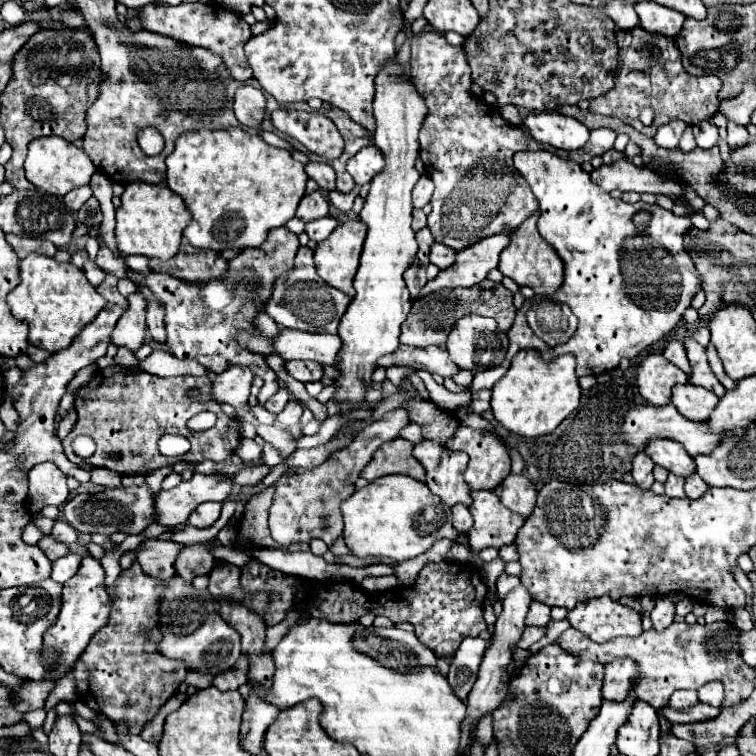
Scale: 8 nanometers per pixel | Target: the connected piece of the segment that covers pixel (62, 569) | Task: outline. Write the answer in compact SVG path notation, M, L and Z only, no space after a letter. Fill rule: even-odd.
M67 554L59 560L53 562L53 572L51 572L51 578L59 584L65 584L71 576L75 576L77 568L79 568L79 562L81 562L81 556L79 554Z

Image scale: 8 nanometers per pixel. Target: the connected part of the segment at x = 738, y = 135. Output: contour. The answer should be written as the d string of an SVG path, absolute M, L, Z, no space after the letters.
M729 124L729 126L727 126L727 132L729 132L727 142L729 142L729 146L731 146L733 150L735 150L735 148L741 148L741 146L745 146L745 144L751 142L751 136L749 136L749 132L747 132L745 126Z

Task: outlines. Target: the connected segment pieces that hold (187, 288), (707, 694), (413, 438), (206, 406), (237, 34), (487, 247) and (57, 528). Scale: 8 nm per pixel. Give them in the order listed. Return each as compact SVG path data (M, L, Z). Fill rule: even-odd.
M275 228L267 234L267 240L259 248L245 248L243 258L245 260L231 260L229 268L237 270L239 276L225 276L223 284L217 284L217 280L211 280L207 284L191 284L183 282L179 278L173 278L169 274L149 274L141 276L137 272L129 272L129 278L133 282L141 282L151 288L151 292L165 304L165 330L167 330L167 350L177 358L189 358L205 366L209 372L223 372L227 366L239 364L251 368L255 376L261 376L265 380L265 386L261 388L259 404L265 406L265 402L275 394L279 388L275 372L265 364L263 356L255 356L247 350L239 350L239 344L235 342L235 330L241 328L255 328L253 316L257 310L263 308L271 294L271 286L279 274L285 274L291 270L293 260L283 260L289 256L289 252L295 246L295 254L299 250L299 240L289 232L287 228Z
M709 682L707 686L699 688L699 702L719 708L723 704L723 686L719 686L719 682Z
M411 422L411 424L407 424L403 430L401 430L401 438L407 438L409 442L421 442L421 434L423 434L423 428L417 424L417 422Z
M105 368L97 370L91 382L81 386L75 394L75 410L79 414L79 420L71 434L63 440L65 456L73 464L89 464L89 466L99 466L99 468L109 468L123 474L143 474L147 476L149 472L163 468L163 466L173 466L175 462L187 462L187 464L197 464L203 460L213 460L213 462L225 462L241 444L241 434L237 428L237 420L227 418L223 412L217 412L219 424L223 426L221 430L213 432L191 432L187 430L187 420L201 410L215 410L211 402L211 380L207 376L193 378L193 376L177 376L177 378L159 378L151 376L147 372L137 372L135 368ZM189 386L201 388L201 400L187 400L185 390ZM87 434L95 440L97 450L89 458L81 458L73 452L71 442L75 436ZM163 434L181 434L185 436L193 448L201 446L201 456L181 456L181 458L167 458L161 456L157 450L157 440ZM113 452L121 454L121 460L113 460Z
M159 2L159 4L147 4L147 6L139 8L135 16L141 20L143 30L147 30L147 32L173 38L187 46L199 46L199 48L211 50L213 54L217 54L223 60L223 64L227 66L227 70L231 72L231 76L235 80L247 82L251 78L251 68L249 68L245 52L243 52L245 42L251 38L251 30L249 30L249 24L241 18L241 14L235 14L235 22L233 22L233 12L225 10L221 4L215 4L215 2L207 2L207 4L181 2L177 6Z
M501 232L459 250L455 266L441 270L433 282L427 282L427 288L421 290L421 296L441 288L457 288L457 286L467 288L483 282L487 274L493 268L497 268L497 258L501 250L507 248L509 242L511 242L511 232Z
M55 520L55 526L51 530L51 536L63 544L73 544L77 540L77 532L65 522L65 520Z

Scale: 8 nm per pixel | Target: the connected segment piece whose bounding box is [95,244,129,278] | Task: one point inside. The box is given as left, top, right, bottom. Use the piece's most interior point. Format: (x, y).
(106, 259)

